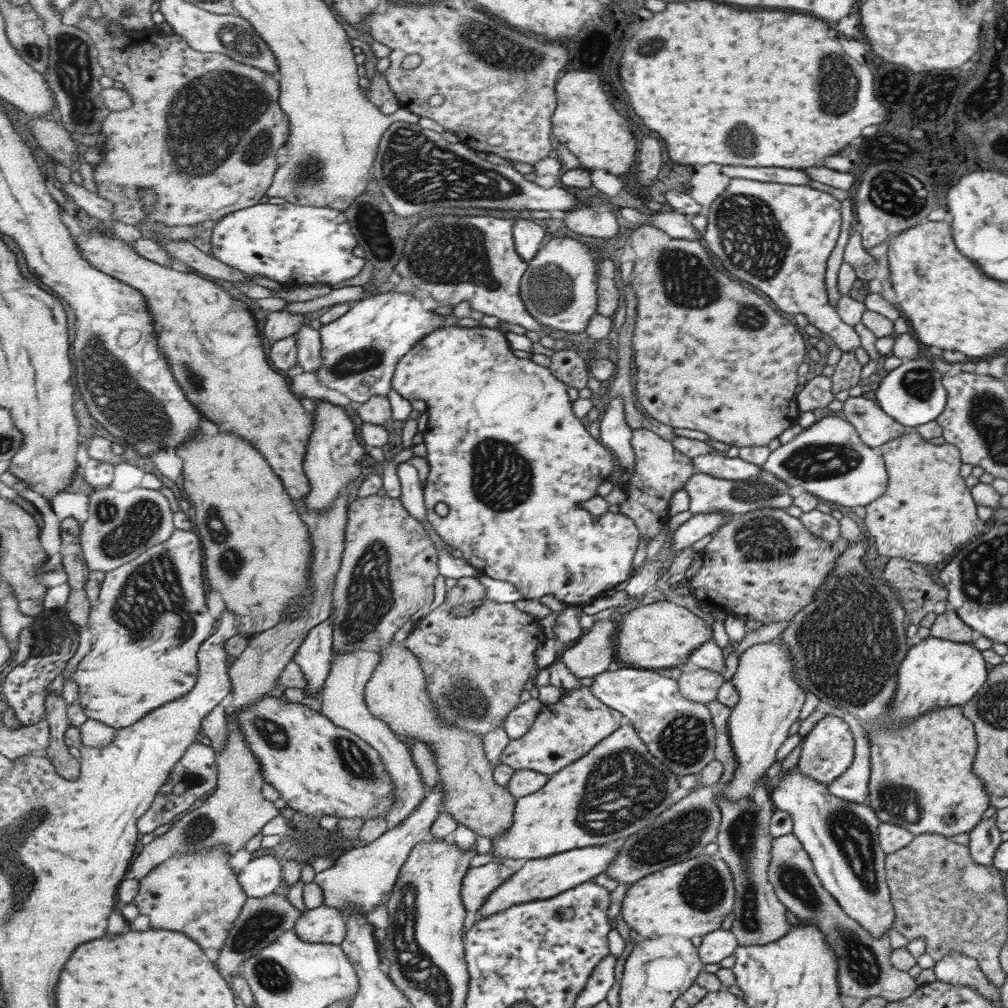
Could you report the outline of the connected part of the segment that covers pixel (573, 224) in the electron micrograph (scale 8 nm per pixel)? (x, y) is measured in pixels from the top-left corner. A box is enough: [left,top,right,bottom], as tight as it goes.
[565,205,619,239]

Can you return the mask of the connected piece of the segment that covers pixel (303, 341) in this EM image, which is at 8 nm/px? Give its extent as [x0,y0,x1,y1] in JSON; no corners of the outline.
[297,324,322,372]

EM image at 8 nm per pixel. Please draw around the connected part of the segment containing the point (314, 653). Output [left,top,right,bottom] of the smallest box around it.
[294,617,334,696]

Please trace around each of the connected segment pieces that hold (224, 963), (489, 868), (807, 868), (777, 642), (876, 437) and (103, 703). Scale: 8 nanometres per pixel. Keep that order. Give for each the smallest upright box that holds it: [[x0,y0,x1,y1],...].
[[217,893,302,982],[461,860,519,929],[767,834,917,1003],[722,637,805,801],[842,396,906,449],[73,529,218,728]]

